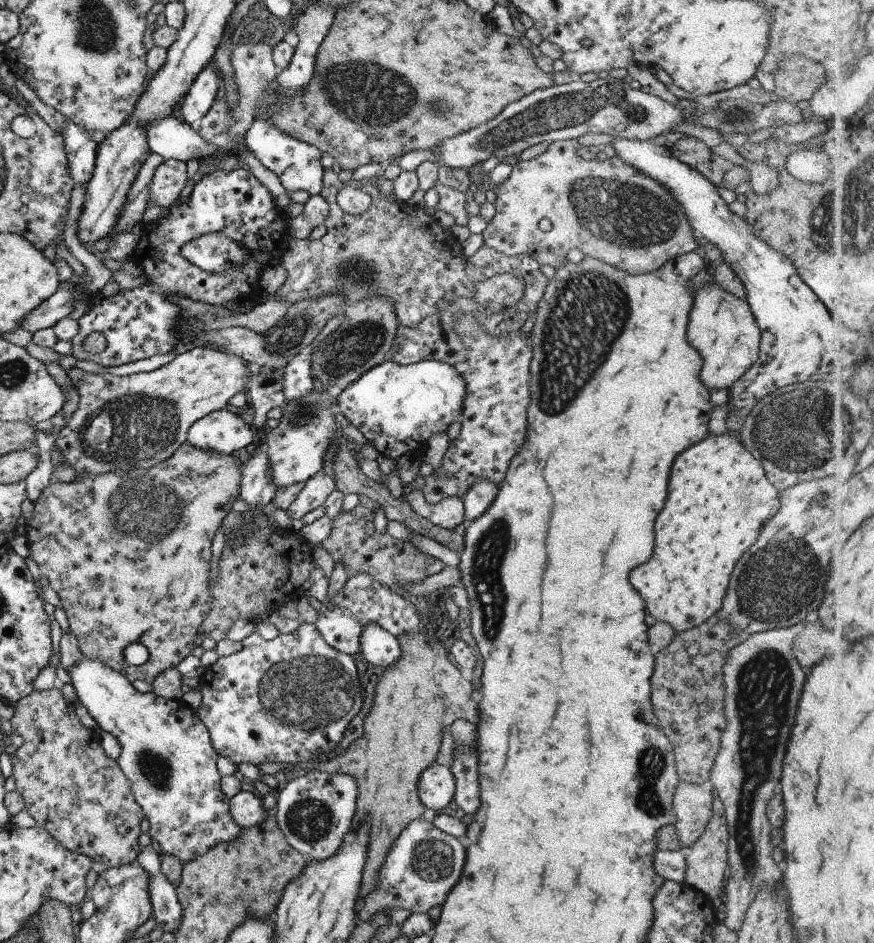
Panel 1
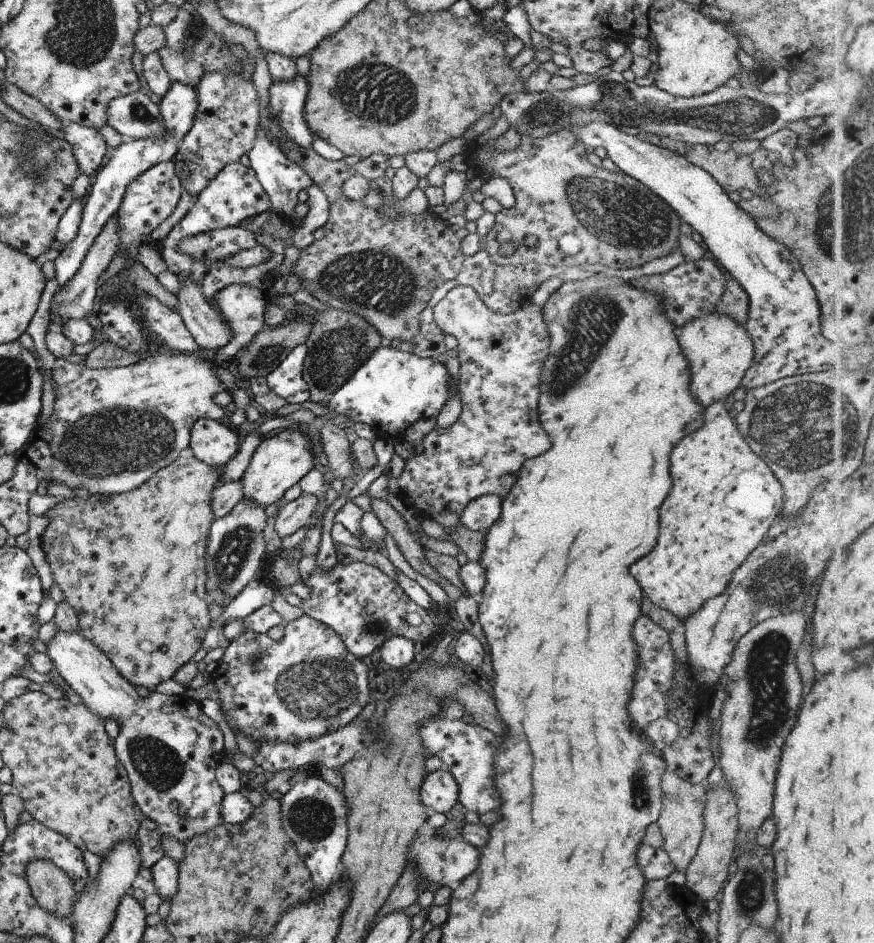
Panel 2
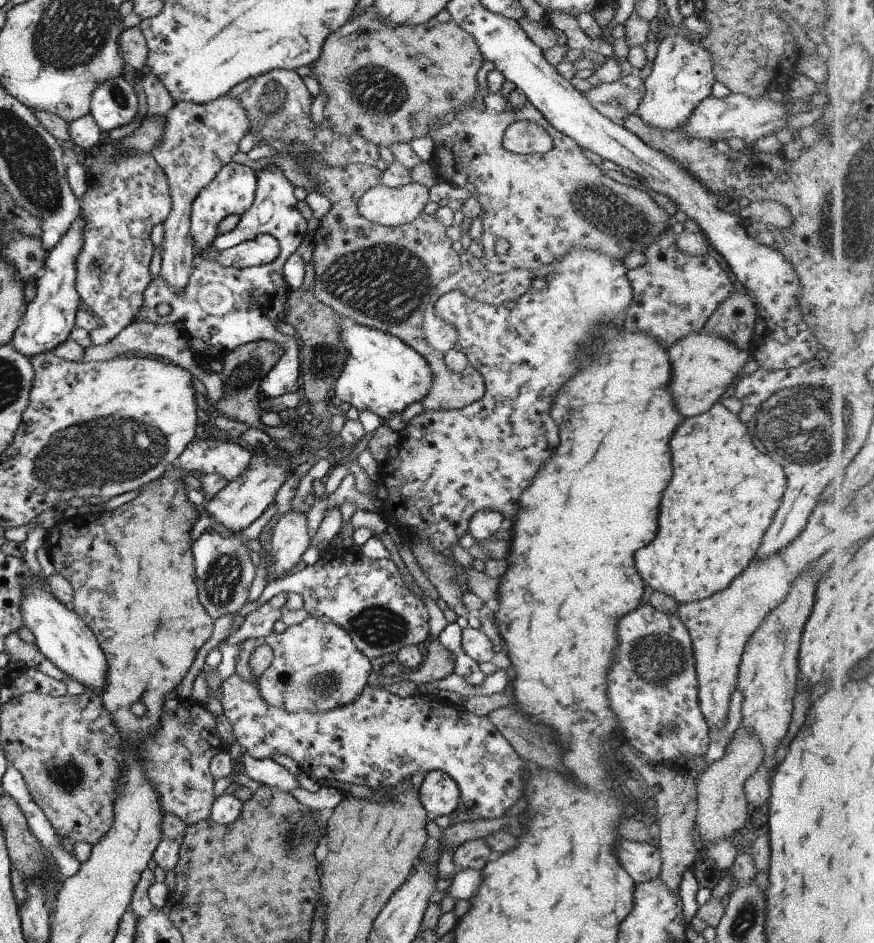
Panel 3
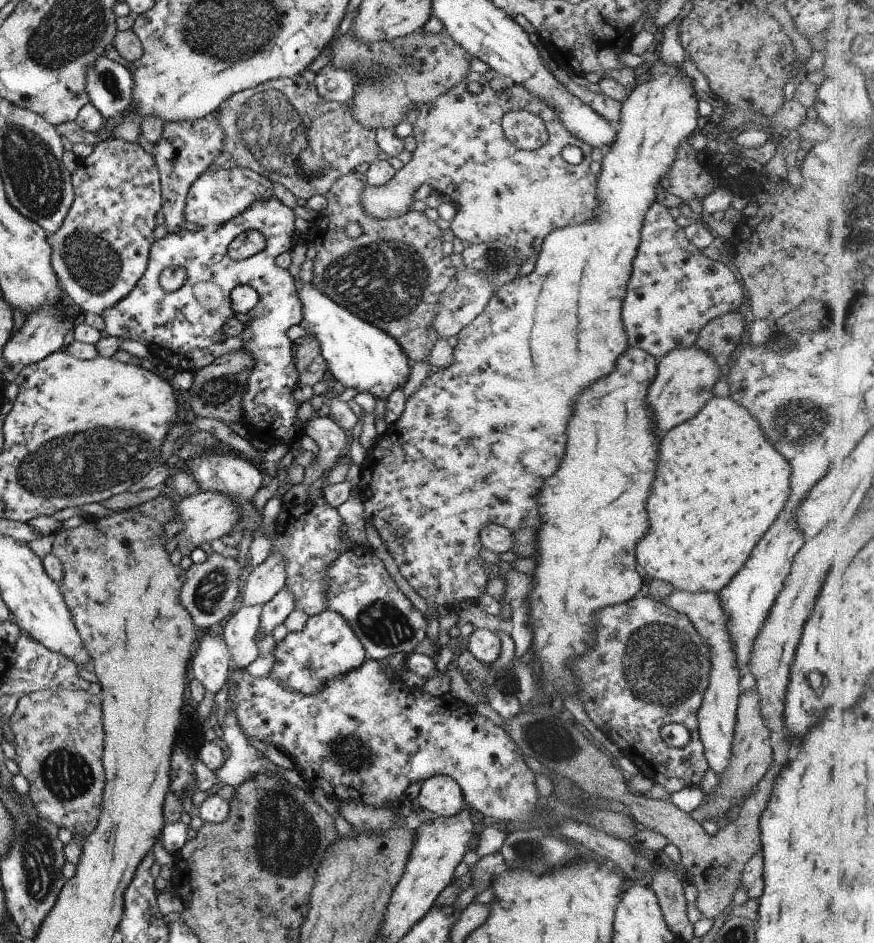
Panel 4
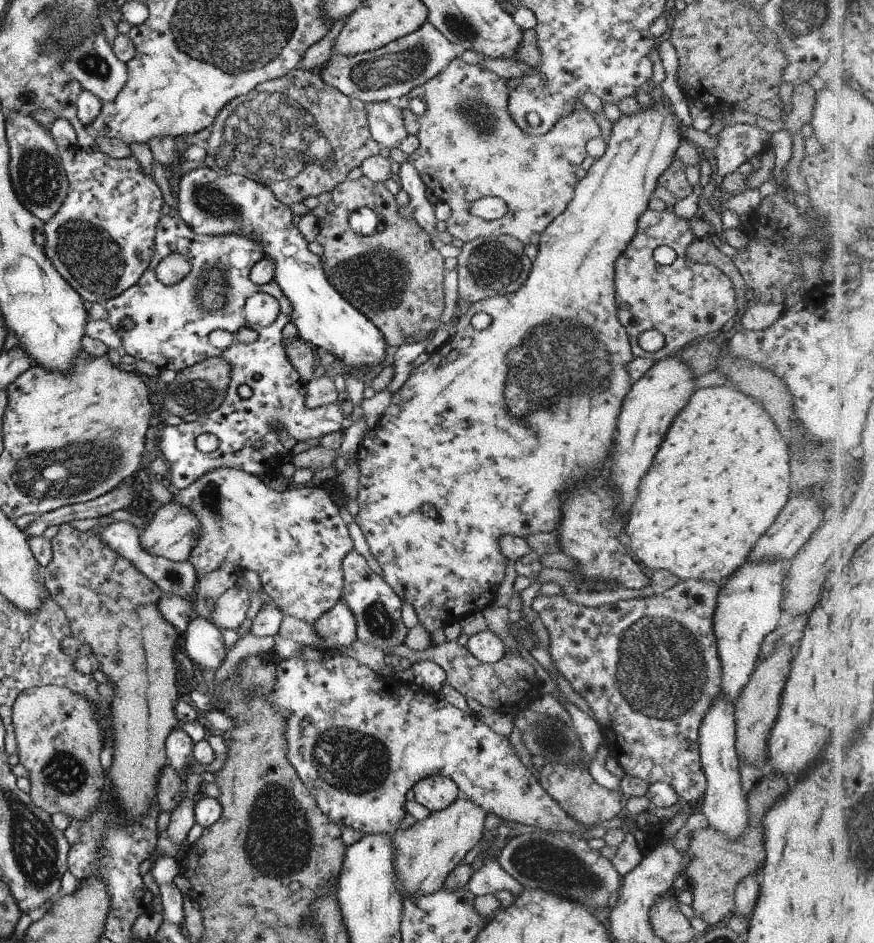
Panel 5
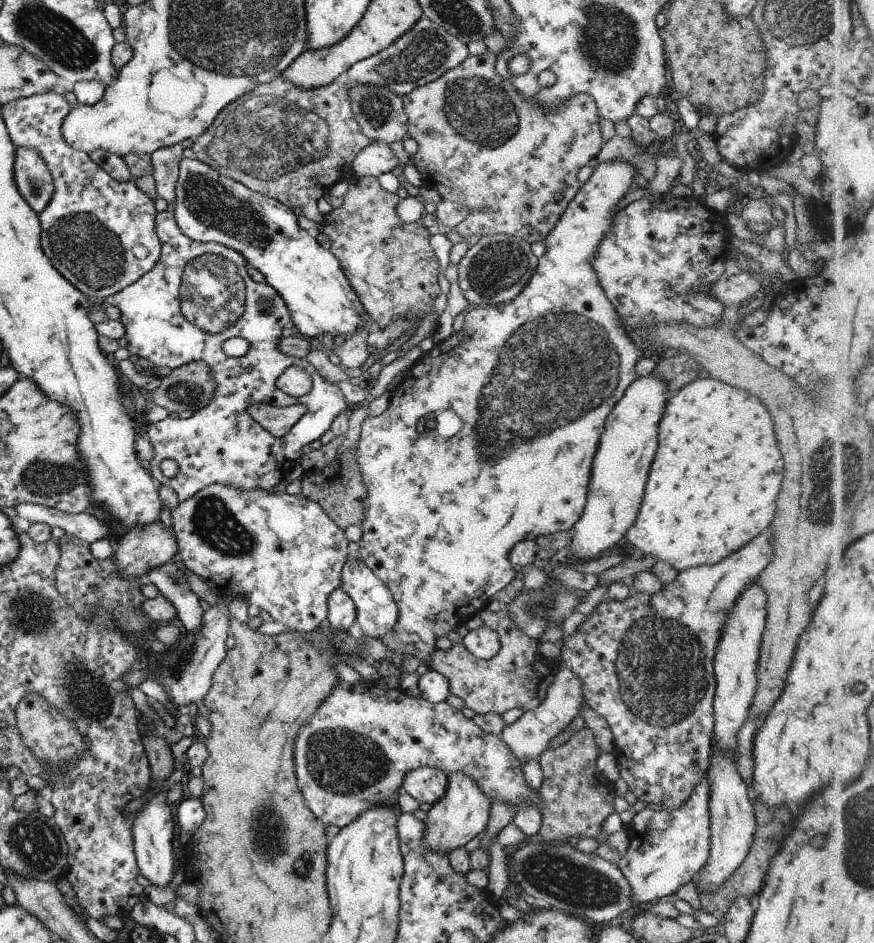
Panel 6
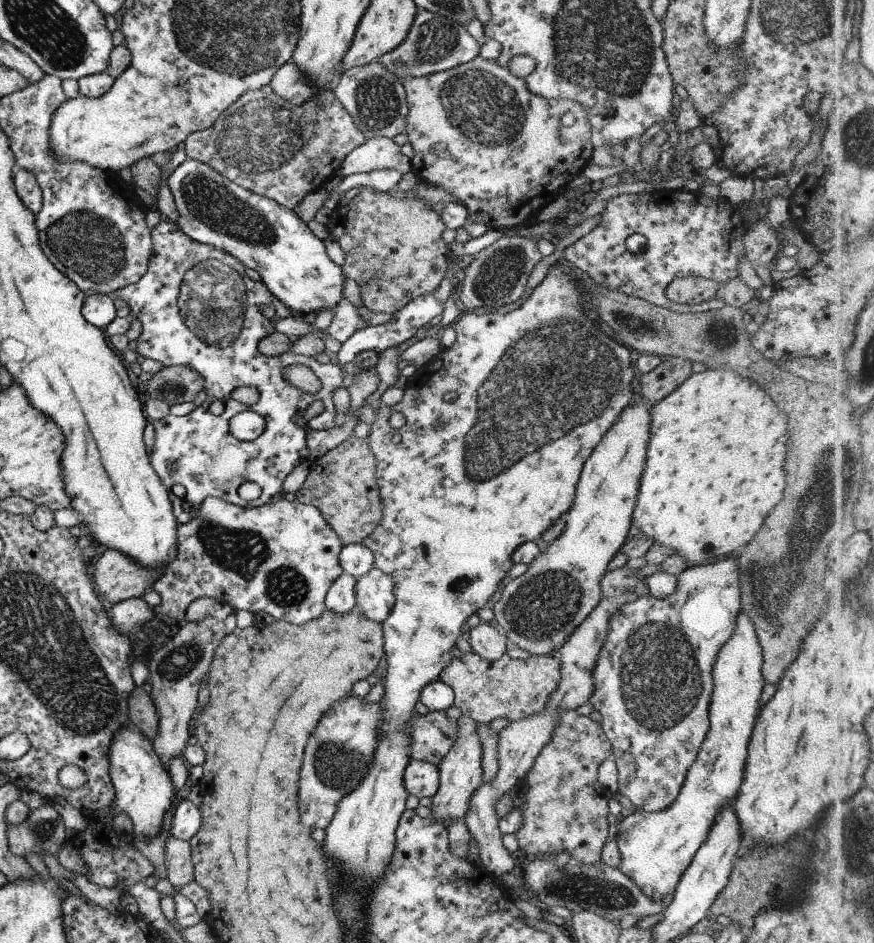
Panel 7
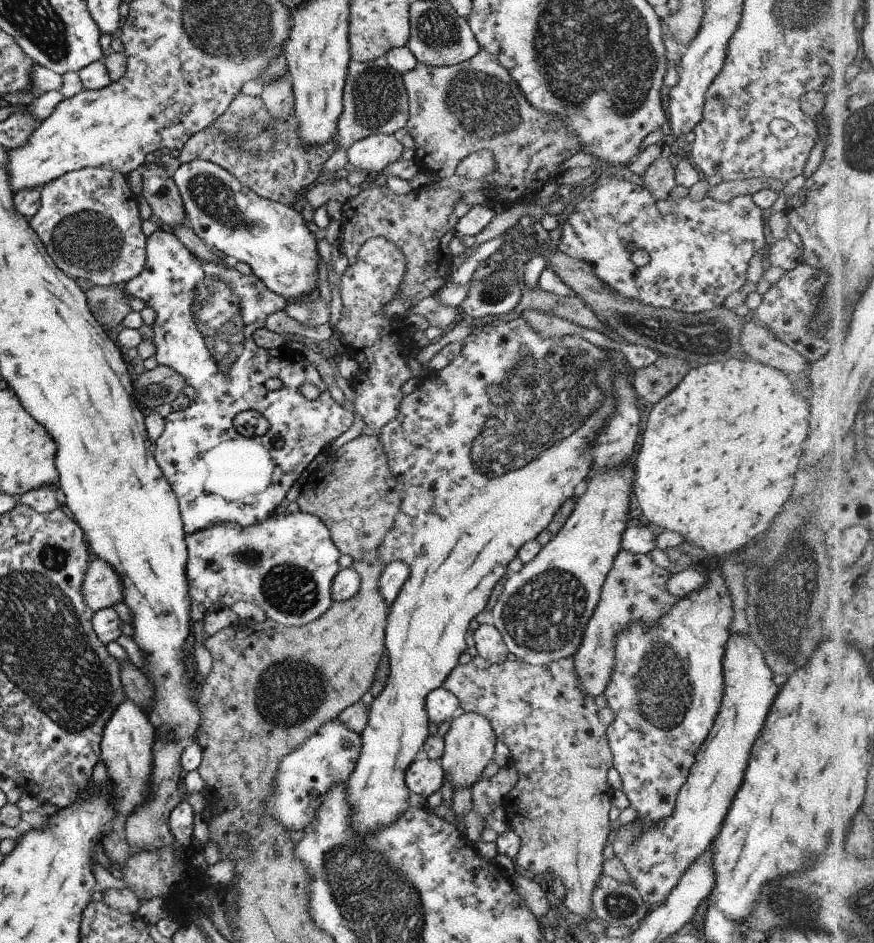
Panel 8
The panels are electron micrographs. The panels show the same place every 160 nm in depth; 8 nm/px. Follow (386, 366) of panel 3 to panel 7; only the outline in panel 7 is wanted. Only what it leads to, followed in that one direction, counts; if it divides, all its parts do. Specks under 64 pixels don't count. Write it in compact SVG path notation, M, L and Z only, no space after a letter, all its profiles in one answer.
M186 157L184 161L166 178L166 185L171 191L177 209L176 225L191 240L222 250L236 258L243 266L255 270L260 281L291 314L303 319L311 319L325 308L335 308L341 300L344 274L342 267L335 265L325 254L323 241L309 231L291 209L281 206L273 199L262 197L254 192L237 186L223 178L207 163Z

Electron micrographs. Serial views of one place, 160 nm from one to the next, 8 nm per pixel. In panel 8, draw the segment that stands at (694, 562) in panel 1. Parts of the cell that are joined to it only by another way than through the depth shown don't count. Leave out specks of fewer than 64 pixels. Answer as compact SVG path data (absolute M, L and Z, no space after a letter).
M749 358L715 361L689 369L681 382L661 400L658 400L657 404L654 404L647 416L645 426L641 429L641 446L639 446L639 452L635 456L632 482L633 496L637 500L641 514L645 516L649 526L659 527L661 531L677 532L685 542L705 550L707 554L718 556L720 560L745 548L753 543L754 536L766 530L769 521L780 511L782 504L788 500L791 494L793 474L799 468L797 460L801 456L799 444L803 442L803 438L807 434L805 432L808 424L807 416L809 416L807 404L803 404L801 396L797 396L791 390L785 374L756 361L751 361Z

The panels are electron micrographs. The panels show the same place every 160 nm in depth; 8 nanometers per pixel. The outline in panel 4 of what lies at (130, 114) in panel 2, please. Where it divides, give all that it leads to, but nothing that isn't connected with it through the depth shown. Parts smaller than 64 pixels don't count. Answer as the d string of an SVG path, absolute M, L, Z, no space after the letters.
M99 57L86 67L85 92L88 103L105 121L119 117L130 106L133 81L119 64Z

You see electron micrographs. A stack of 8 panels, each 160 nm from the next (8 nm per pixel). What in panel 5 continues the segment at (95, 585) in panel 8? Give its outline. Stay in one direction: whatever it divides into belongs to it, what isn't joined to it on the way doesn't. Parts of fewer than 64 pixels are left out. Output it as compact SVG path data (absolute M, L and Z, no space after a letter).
M171 500L161 505L146 528L139 531L138 542L150 555L183 562L188 560L199 532L198 518L187 507Z

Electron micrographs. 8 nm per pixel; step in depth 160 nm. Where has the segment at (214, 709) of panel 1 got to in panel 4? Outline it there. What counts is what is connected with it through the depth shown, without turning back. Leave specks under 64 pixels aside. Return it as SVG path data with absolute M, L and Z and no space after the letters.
M327 609L308 617L301 630L288 632L281 641L275 643L272 653L273 664L268 676L278 680L285 688L302 695L318 693L326 683L355 670L366 659L362 644L357 640L351 627L342 619L342 616Z

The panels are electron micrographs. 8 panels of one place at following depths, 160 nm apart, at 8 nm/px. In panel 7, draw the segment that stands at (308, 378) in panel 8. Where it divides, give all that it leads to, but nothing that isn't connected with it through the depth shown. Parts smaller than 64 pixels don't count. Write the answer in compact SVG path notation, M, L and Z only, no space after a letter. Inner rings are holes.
M169 220L159 221L150 230L152 240L152 255L149 257L145 274L134 282L123 288L113 291L116 298L122 300L129 307L129 317L139 320L141 333L136 339L134 351L145 359L154 361L161 360L163 366L187 365L196 370L204 380L204 392L206 399L198 407L195 407L189 414L182 417L175 417L167 414L159 420L152 421L154 430L154 443L149 449L148 457L151 468L159 477L161 484L169 490L173 484L181 484L185 494L181 498L169 492L168 497L172 504L172 511L177 523L187 522L193 513L196 513L197 506L206 496L213 496L228 500L230 503L242 507L256 507L268 503L282 493L281 482L294 466L297 466L305 459L309 459L306 450L307 428L320 429L332 428L336 412L332 403L332 392L341 384L341 368L336 364L320 364L313 357L299 356L291 351L284 352L279 356L266 357L259 354L257 345L259 340L273 333L274 322L259 313L261 304L272 304L274 314L279 319L288 317L291 312L285 308L270 292L269 289L259 280L254 281L244 276L243 265L230 254L207 246L203 243L191 240L184 235L178 226ZM293 362L307 364L317 374L322 387L313 394L304 393L292 386L289 386L281 376L283 367ZM237 387L253 387L258 392L258 399L255 404L245 406L230 397L230 392ZM214 400L225 404L221 414L215 416L209 413L207 407ZM319 400L323 404L323 411L312 418L305 420L305 425L298 426L295 423L297 416L303 416L305 409L311 402ZM240 411L253 411L264 420L262 433L250 441L237 440L228 427L229 419ZM169 462L175 462L175 472L167 468ZM242 482L255 482L259 485L261 493L255 499L245 501L237 495L237 487ZM184 498L189 498L192 506L184 510L180 504Z

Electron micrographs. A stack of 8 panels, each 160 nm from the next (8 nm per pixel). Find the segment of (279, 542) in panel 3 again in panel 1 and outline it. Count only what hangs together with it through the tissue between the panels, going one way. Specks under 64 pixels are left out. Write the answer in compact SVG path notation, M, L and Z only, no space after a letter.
M319 471L304 484L295 500L285 510L285 514L295 525L298 525L301 517L307 512L322 506L327 496L334 490L334 480Z

